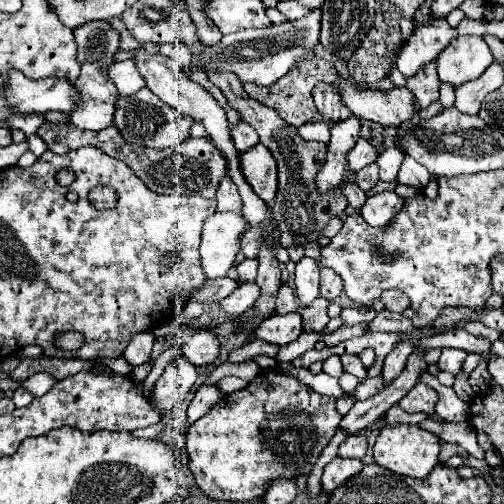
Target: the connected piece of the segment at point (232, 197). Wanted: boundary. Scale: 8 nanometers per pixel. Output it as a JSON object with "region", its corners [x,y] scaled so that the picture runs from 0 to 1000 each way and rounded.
{"region":[[[454,349],[438,357],[438,369],[431,373],[431,417],[435,421],[466,421],[482,425],[482,397],[474,389],[470,369]]]}

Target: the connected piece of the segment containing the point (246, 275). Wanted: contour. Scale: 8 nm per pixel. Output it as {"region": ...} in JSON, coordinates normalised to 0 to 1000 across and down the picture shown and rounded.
{"region":[[[510,512],[482,516],[478,524],[470,524],[470,540],[474,540],[478,560],[502,560],[506,556],[506,544],[510,544],[510,528],[514,528],[514,516]]]}

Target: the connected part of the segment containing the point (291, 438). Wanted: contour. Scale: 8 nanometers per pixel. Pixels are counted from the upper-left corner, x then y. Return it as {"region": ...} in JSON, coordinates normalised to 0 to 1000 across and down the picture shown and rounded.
{"region":[[[554,730],[522,734],[498,762],[490,762],[482,774],[442,786],[435,802],[427,802],[403,829],[375,845],[375,933],[383,937],[395,972],[423,992],[490,996],[518,988],[526,956],[538,956],[542,948],[593,948],[613,940],[637,893],[661,869],[673,837],[677,821],[665,813],[665,790],[641,786],[613,766],[601,766],[585,746],[562,742]]]}

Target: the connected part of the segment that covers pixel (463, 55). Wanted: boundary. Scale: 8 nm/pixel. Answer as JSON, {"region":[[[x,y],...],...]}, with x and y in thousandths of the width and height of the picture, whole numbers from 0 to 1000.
{"region":[[[907,71],[867,115],[871,155],[915,171],[958,147],[978,127],[978,107],[954,71]]]}

